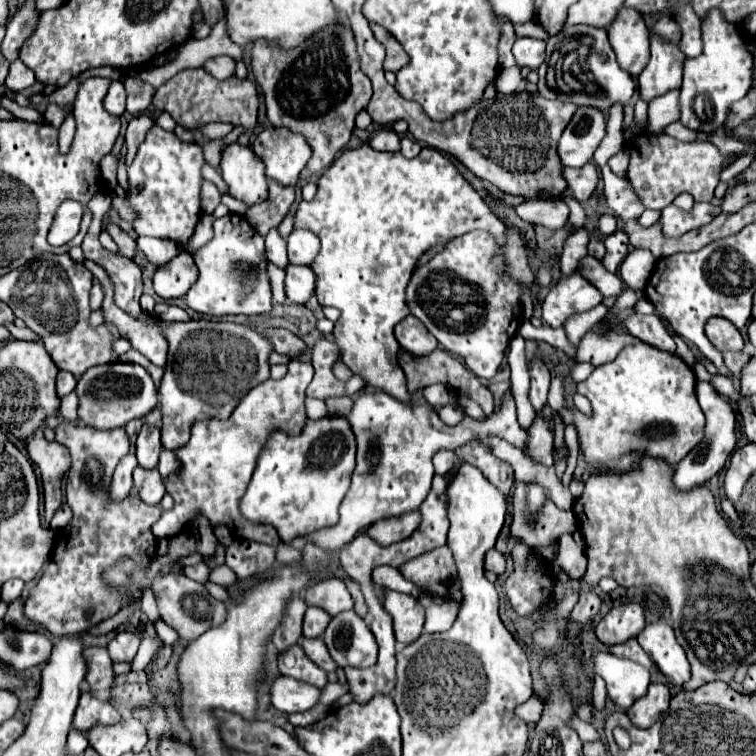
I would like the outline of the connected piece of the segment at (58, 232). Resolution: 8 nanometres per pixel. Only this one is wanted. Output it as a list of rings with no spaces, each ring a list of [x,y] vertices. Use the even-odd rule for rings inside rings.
[[[75,200],[61,202],[61,206],[55,210],[55,216],[53,216],[53,224],[51,224],[49,238],[47,238],[49,244],[63,246],[71,238],[75,238],[79,232],[81,214],[83,214],[83,208],[79,202]]]

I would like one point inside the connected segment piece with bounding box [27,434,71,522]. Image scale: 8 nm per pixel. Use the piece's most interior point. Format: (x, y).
(53, 460)

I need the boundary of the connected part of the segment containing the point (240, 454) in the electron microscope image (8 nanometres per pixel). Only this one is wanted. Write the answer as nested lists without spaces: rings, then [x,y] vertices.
[[[297,358],[289,360],[289,372],[281,380],[265,380],[263,384],[249,390],[249,394],[239,402],[227,420],[205,420],[195,422],[191,428],[191,440],[175,450],[175,456],[181,464],[179,472],[167,476],[165,488],[175,500],[175,506],[169,512],[163,512],[159,522],[153,526],[157,538],[173,538],[179,532],[185,532],[193,520],[205,516],[215,528],[219,524],[233,530],[241,540],[263,542],[277,546],[281,542],[277,530],[267,524],[255,524],[243,518],[239,510],[239,500],[243,498],[251,474],[255,470],[257,456],[265,448],[269,430],[285,430],[287,434],[301,434],[301,426],[307,422],[305,414],[305,390],[313,380],[313,366]]]

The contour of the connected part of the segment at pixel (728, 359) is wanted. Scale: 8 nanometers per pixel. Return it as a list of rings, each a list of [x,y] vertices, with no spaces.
[[[723,352],[723,360],[725,360],[725,366],[739,378],[741,368],[749,362],[749,356],[745,352]]]

